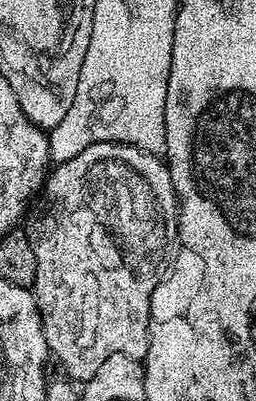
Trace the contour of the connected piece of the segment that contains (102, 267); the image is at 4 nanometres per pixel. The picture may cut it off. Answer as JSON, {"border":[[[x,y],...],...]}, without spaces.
{"border":[[[119,141],[108,143],[96,143],[92,147],[84,147],[80,155],[76,155],[67,161],[59,161],[49,170],[44,186],[46,201],[38,199],[33,202],[28,217],[31,217],[28,236],[32,243],[32,251],[36,255],[36,279],[32,286],[32,292],[38,310],[42,316],[44,327],[44,339],[50,348],[51,358],[62,364],[62,369],[71,382],[81,383],[92,379],[96,375],[96,367],[108,359],[108,355],[123,353],[129,357],[145,358],[150,346],[150,304],[152,303],[152,291],[167,276],[166,268],[174,257],[174,245],[179,244],[178,239],[178,196],[174,194],[174,184],[170,167],[162,157],[152,155],[143,149],[137,149],[135,145],[125,145]]]}

